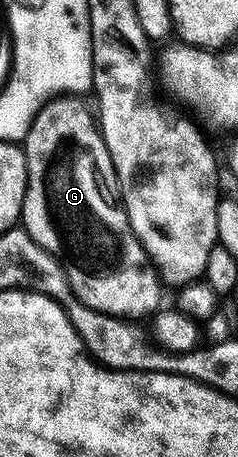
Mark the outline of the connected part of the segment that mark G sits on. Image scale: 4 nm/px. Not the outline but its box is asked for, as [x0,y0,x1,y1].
[21,97,165,321]

